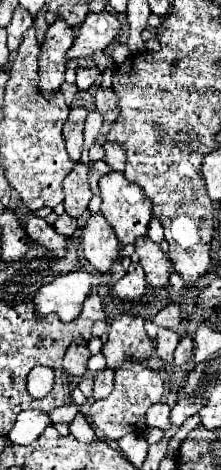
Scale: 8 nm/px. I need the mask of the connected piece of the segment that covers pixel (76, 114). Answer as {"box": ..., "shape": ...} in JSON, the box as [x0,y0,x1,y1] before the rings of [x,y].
{"box":[63,108,87,160],"shape":[[[71,108],[67,122],[63,124],[63,138],[67,142],[67,154],[71,160],[79,160],[83,152],[83,124],[87,118],[85,108]]]}

